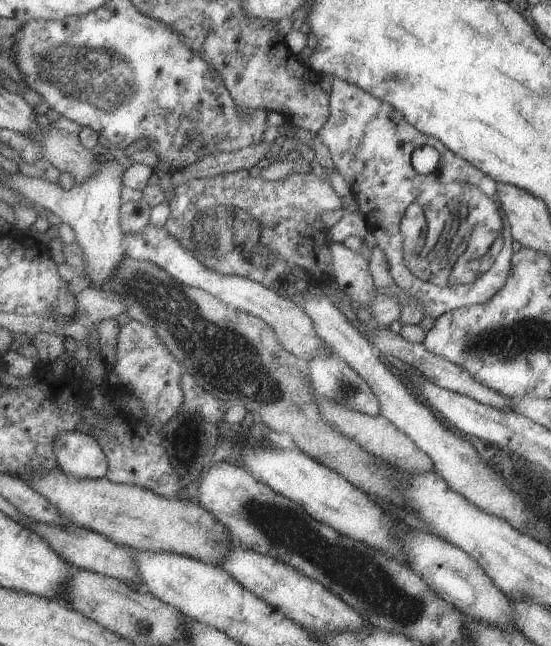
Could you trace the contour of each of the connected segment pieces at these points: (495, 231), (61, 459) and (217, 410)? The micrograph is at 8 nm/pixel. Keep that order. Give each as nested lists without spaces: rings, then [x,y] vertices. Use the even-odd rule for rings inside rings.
[[[341,78],[331,80],[329,106],[331,106],[331,114],[329,114],[327,122],[323,124],[323,128],[317,132],[317,138],[329,148],[335,170],[345,178],[345,184],[349,186],[353,200],[359,206],[359,212],[367,220],[369,232],[373,232],[377,246],[383,248],[385,260],[389,262],[389,274],[391,274],[393,282],[399,288],[403,288],[405,292],[409,292],[413,298],[417,298],[425,310],[425,316],[431,316],[435,320],[457,308],[471,308],[471,306],[487,304],[507,284],[507,278],[511,274],[511,256],[515,254],[511,250],[511,240],[513,240],[511,228],[509,228],[507,220],[501,216],[499,206],[495,202],[495,192],[497,192],[495,184],[497,182],[491,180],[487,174],[483,174],[473,164],[459,158],[437,138],[421,134],[391,104],[385,104],[383,100],[371,96],[369,92],[365,92],[363,88],[357,88],[355,84],[351,84],[347,80],[341,80]],[[421,146],[431,146],[441,156],[439,168],[427,176],[417,174],[411,166],[411,154],[415,148],[421,148]],[[435,180],[445,182],[445,184],[451,182],[447,186],[449,188],[447,194],[451,194],[453,198],[449,204],[445,204],[445,196],[433,198],[427,206],[423,206],[423,208],[433,208],[433,212],[435,210],[445,212],[445,208],[449,210],[449,214],[445,212],[441,222],[439,222],[439,218],[433,218],[431,214],[427,214],[431,220],[431,222],[427,222],[427,228],[429,228],[427,240],[429,242],[435,240],[437,246],[447,244],[447,248],[445,248],[447,252],[455,250],[457,214],[465,220],[467,228],[469,228],[469,224],[483,224],[483,236],[475,236],[475,240],[471,236],[465,256],[463,254],[459,256],[459,262],[467,264],[467,270],[475,272],[475,280],[471,284],[439,288],[431,282],[419,280],[403,262],[403,236],[399,230],[403,212]],[[473,196],[481,196],[481,198],[473,198]],[[481,240],[493,240],[493,242],[489,242],[489,248],[485,248],[487,244],[483,244]]]
[[[81,432],[59,434],[53,444],[57,466],[67,476],[83,480],[101,480],[109,476],[107,456],[93,436]]]
[[[185,372],[181,376],[181,388],[183,388],[183,398],[185,398],[181,404],[181,412],[199,412],[203,416],[203,420],[221,424],[221,416],[231,404],[217,400],[213,394],[205,392],[197,384],[197,380]]]

